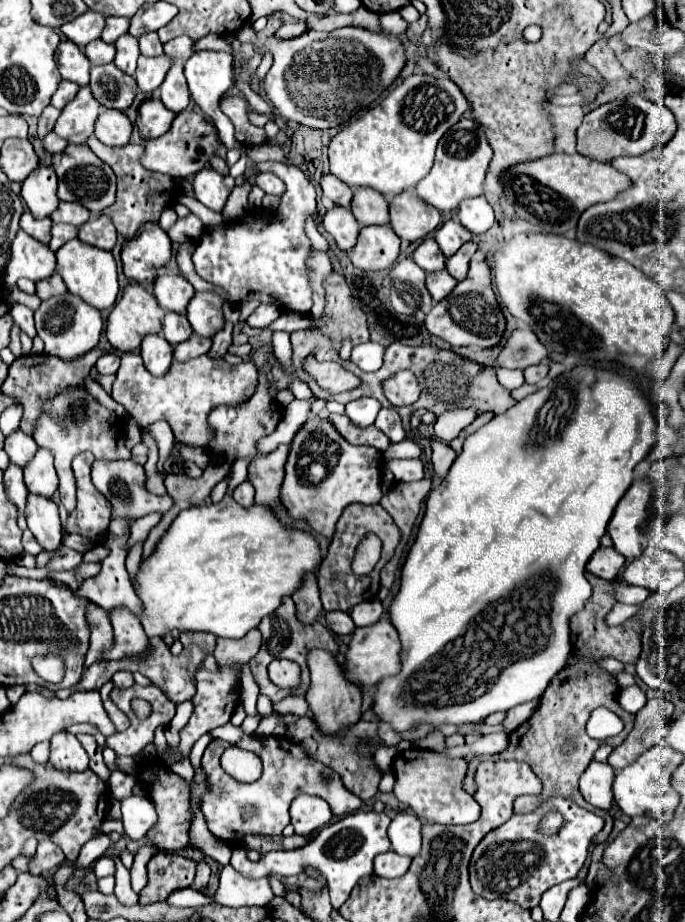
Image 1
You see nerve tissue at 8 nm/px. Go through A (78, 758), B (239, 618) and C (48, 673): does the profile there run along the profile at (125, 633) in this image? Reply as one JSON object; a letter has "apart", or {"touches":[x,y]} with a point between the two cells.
{"A":"apart","B":{"touches":[144,630]},"C":"apart"}

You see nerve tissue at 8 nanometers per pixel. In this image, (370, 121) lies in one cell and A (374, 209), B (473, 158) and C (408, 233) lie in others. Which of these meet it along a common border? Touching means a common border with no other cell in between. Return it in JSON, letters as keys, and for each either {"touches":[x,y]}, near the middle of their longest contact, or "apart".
{"A":{"touches":[371,188]},"B":{"touches":[435,152]},"C":{"touches":[404,190]}}

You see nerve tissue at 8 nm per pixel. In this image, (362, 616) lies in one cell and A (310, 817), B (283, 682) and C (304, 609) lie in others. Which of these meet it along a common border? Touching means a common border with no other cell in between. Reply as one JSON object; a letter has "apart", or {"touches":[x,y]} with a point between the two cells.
{"A":"apart","B":"apart","C":"apart"}

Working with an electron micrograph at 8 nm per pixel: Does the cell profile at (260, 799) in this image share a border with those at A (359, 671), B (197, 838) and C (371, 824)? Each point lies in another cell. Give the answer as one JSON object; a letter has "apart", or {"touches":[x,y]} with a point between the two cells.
{"A":"apart","B":{"touches":[212,832]},"C":{"touches":[347,813]}}

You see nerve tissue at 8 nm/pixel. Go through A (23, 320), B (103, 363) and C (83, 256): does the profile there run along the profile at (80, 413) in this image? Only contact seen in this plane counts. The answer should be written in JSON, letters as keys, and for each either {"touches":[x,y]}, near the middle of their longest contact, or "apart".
{"A":"apart","B":"apart","C":"apart"}

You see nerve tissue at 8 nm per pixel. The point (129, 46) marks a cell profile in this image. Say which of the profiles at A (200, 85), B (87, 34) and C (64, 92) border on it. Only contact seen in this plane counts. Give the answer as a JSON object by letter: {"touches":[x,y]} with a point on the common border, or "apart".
{"A":"apart","B":"apart","C":"apart"}

